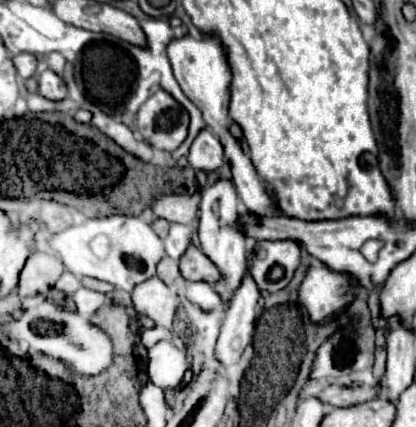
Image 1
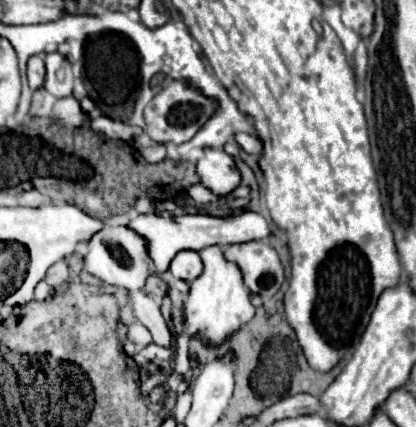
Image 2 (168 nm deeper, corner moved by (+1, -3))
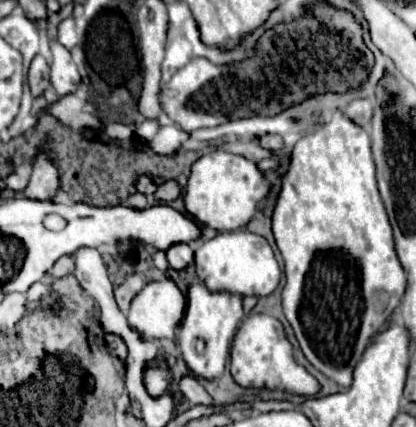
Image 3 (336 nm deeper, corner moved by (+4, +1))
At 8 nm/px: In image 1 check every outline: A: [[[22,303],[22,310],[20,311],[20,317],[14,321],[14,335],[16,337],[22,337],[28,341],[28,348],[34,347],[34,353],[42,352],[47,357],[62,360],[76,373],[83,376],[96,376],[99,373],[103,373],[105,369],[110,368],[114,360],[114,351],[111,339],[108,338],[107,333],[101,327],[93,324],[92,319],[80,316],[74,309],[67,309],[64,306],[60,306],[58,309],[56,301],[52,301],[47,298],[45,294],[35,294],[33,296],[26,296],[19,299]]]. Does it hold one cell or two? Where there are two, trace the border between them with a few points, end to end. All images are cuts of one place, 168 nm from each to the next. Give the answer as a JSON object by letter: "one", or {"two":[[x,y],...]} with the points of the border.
{"A":"one"}

